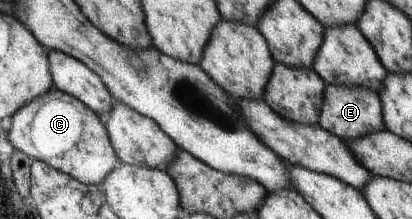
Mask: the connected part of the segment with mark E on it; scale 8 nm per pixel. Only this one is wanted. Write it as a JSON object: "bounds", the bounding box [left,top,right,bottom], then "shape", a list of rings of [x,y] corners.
{"bounds":[318,84,386,140],"shape":[[[327,84],[326,95],[323,97],[323,111],[318,124],[344,140],[355,140],[381,132],[386,130],[382,99],[376,91],[365,87]]]}

